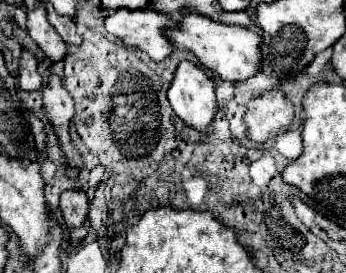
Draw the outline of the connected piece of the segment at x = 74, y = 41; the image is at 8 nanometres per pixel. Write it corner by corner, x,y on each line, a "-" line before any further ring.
62,17
62,19
54,21
54,27
56,27
58,35
64,39
64,43
68,43
68,45
80,45
82,43
82,37
76,33
76,25
70,17

